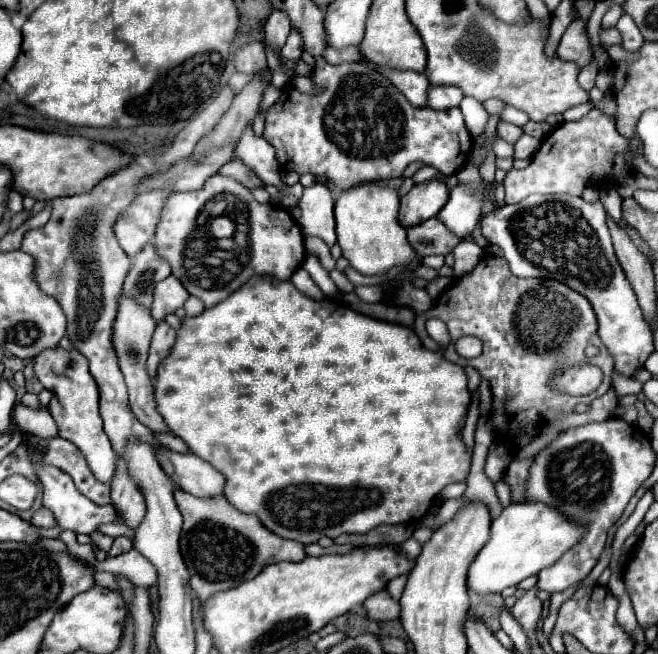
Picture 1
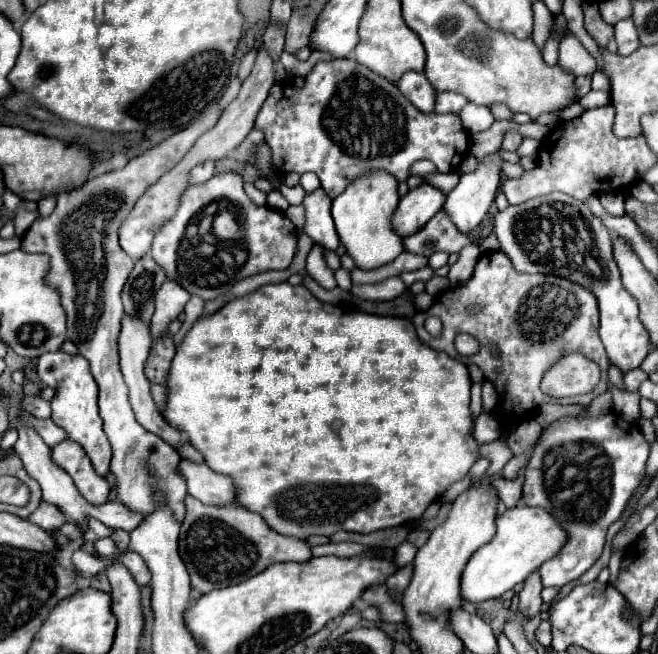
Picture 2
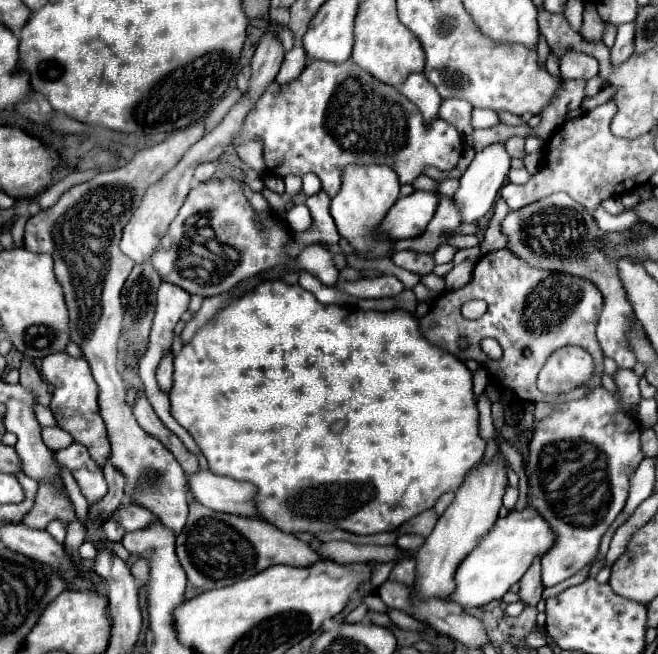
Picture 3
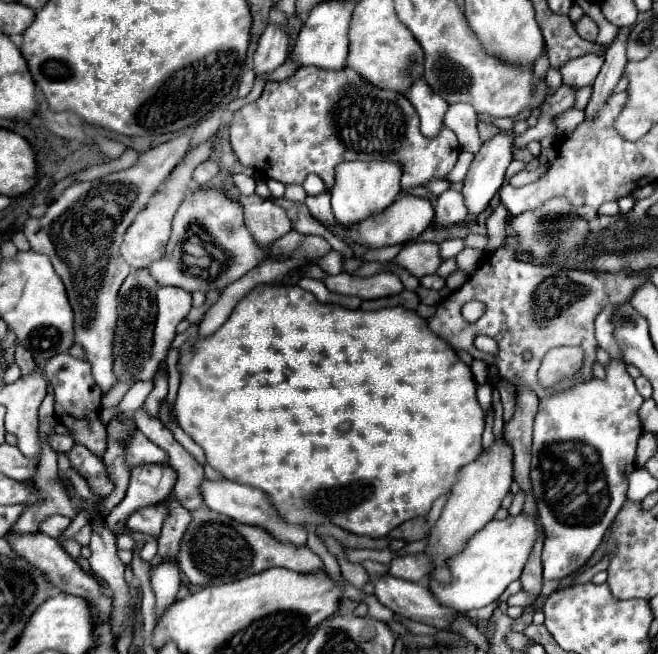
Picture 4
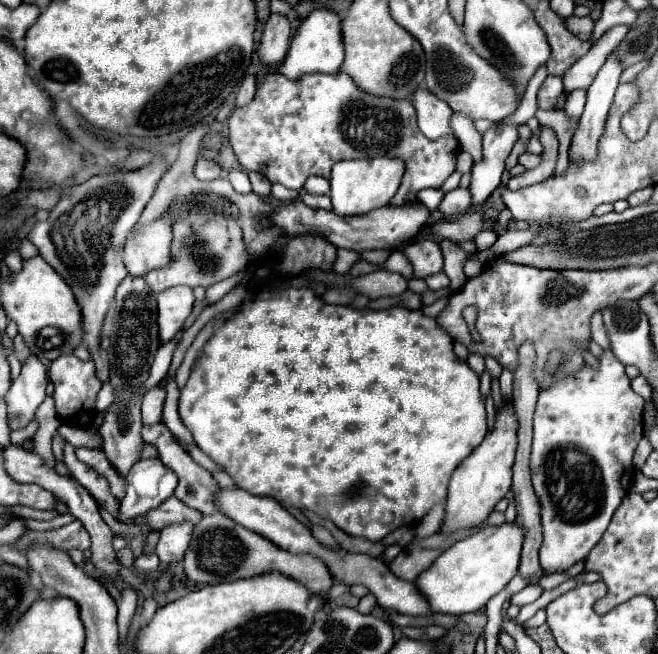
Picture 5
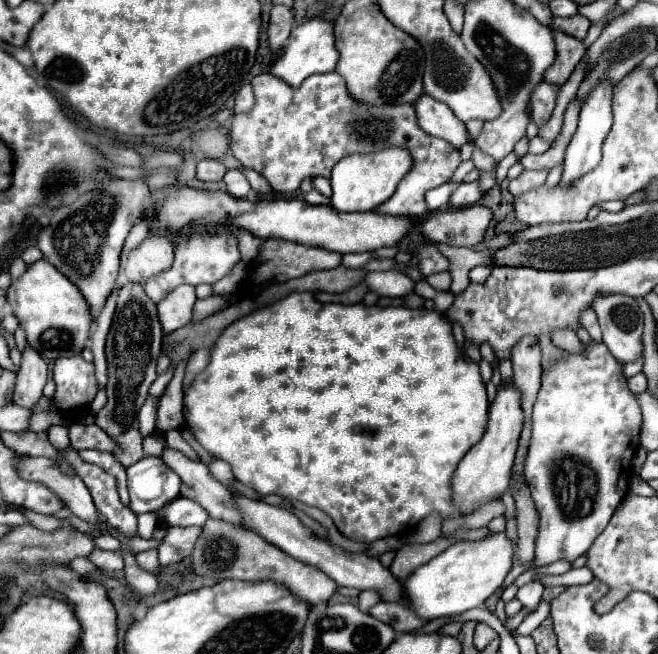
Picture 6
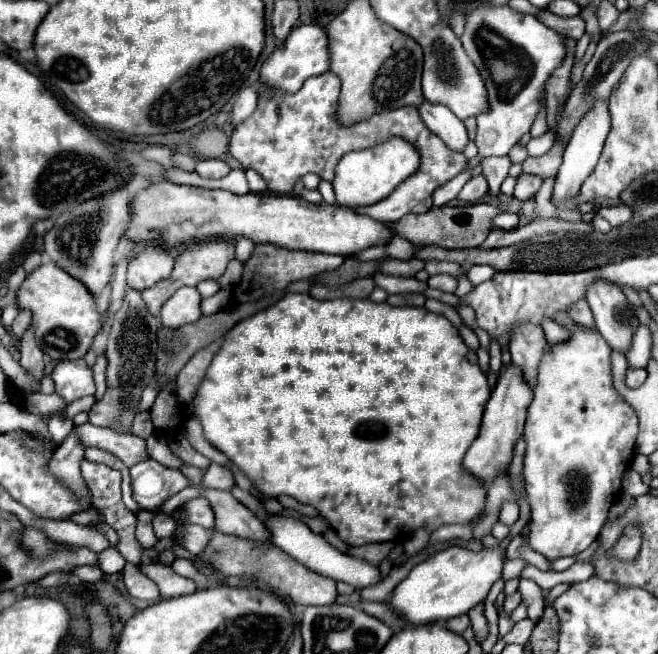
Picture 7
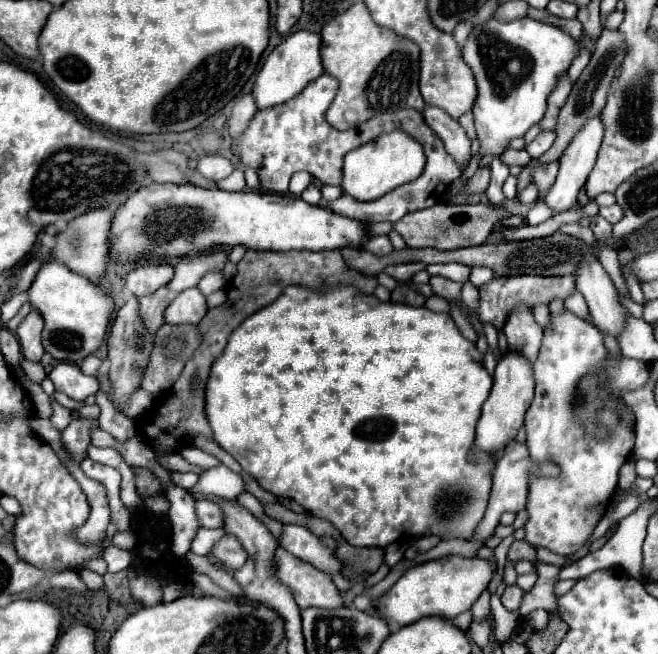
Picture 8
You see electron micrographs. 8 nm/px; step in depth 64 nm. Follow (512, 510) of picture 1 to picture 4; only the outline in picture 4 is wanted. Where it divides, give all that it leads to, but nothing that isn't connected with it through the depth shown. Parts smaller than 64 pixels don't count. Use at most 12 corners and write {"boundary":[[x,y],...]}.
{"boundary":[[488,522],[446,562],[430,592],[460,614],[496,602],[520,572],[538,524]]}

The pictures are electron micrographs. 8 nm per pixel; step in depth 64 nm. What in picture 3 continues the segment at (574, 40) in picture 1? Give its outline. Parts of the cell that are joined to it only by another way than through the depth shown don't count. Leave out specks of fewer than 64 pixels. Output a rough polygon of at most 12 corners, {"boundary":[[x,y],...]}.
{"boundary":[[570,50],[560,58],[564,80],[598,76],[598,60]]}

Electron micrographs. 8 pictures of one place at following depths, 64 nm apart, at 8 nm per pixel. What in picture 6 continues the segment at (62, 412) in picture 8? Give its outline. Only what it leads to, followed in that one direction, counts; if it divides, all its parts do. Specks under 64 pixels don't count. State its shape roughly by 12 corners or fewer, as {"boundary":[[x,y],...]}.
{"boundary":[[67,425],[50,426],[47,436],[58,452],[70,444]]}

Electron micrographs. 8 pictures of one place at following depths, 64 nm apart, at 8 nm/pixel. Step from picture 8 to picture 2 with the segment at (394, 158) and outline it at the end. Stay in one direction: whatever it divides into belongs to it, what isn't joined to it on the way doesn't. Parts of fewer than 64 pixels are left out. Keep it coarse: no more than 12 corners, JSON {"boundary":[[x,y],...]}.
{"boundary":[[354,178],[332,200],[336,232],[358,268],[404,252],[390,226],[398,180]]}

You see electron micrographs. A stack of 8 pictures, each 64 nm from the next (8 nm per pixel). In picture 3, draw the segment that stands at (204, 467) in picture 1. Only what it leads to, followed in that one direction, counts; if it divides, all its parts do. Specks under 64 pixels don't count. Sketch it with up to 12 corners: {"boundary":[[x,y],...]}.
{"boundary":[[208,470],[190,476],[194,498],[234,516],[260,516],[256,488]]}

